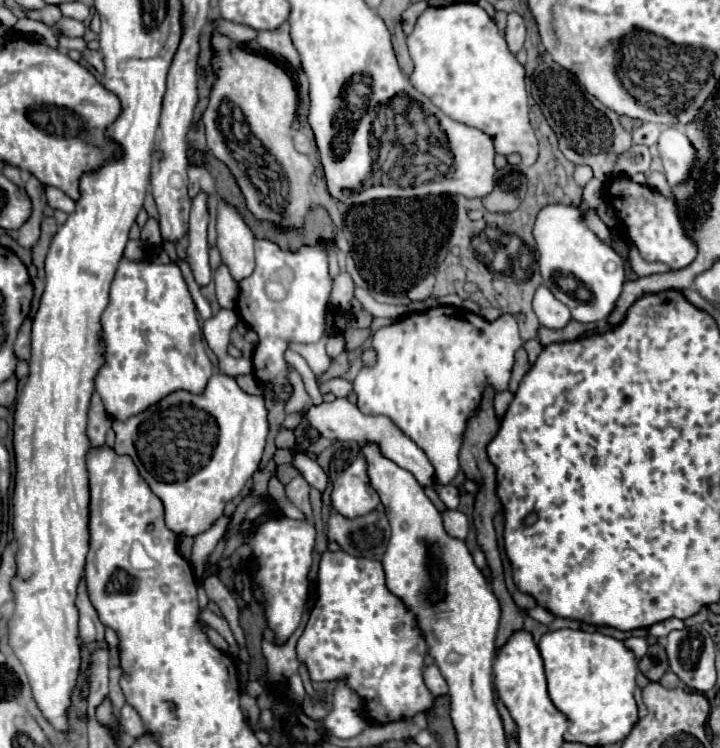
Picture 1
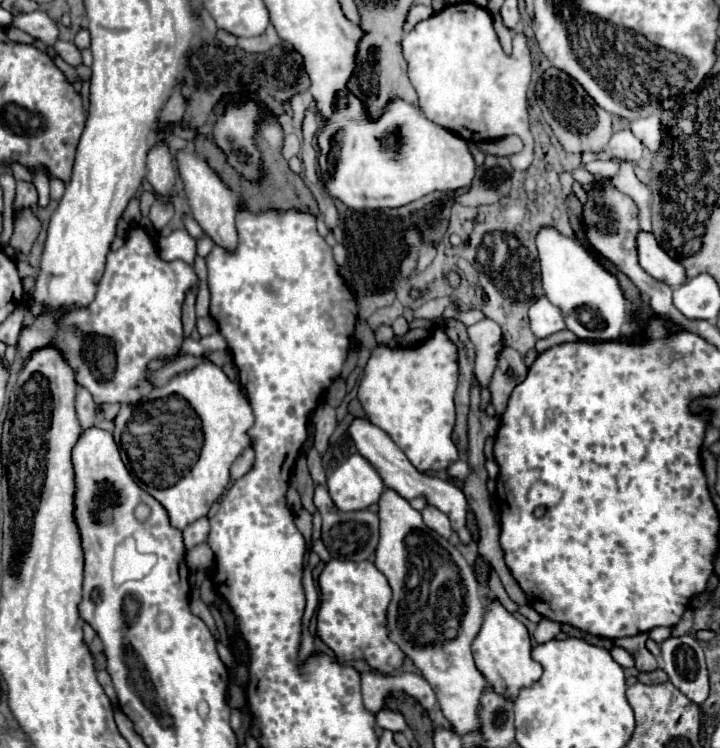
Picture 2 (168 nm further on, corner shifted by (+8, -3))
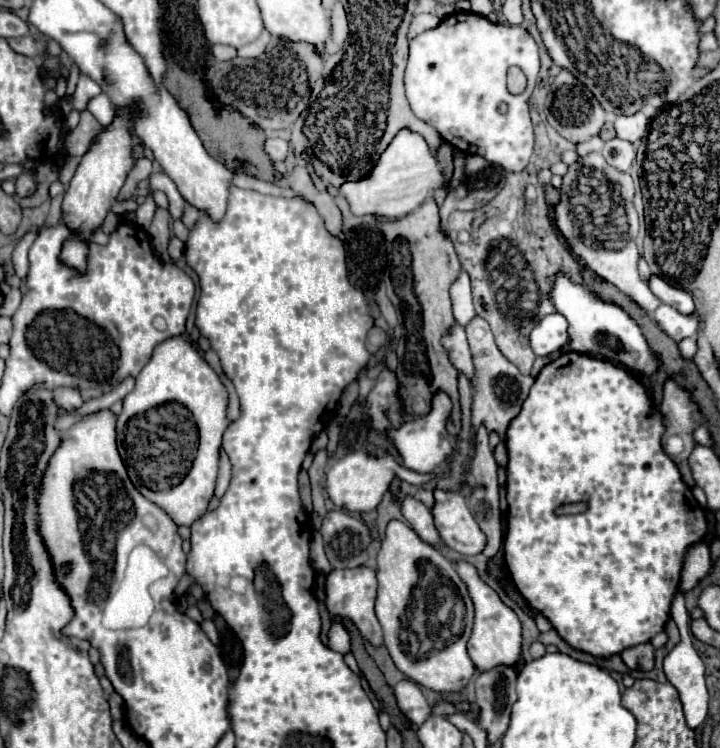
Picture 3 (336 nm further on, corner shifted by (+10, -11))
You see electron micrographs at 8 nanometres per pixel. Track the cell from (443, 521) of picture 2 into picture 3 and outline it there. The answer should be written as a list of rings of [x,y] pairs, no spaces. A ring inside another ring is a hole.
[[[406,496],[400,502],[400,506],[402,506],[406,522],[416,530],[416,534],[424,542],[428,542],[428,544],[438,544],[440,542],[440,534],[438,534],[438,530],[434,526],[434,516],[422,502]]]

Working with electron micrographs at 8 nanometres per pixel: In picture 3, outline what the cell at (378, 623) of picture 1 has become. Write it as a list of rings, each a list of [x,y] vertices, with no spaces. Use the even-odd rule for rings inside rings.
[[[358,566],[352,570],[332,570],[326,576],[326,610],[332,616],[332,624],[328,630],[328,646],[340,654],[348,654],[350,652],[350,632],[344,626],[344,620],[354,622],[354,626],[360,630],[362,638],[368,640],[374,646],[380,646],[384,642],[382,638],[382,628],[374,616],[374,602],[376,602],[376,590],[378,590],[378,582],[376,582],[376,572],[366,568],[366,566]]]

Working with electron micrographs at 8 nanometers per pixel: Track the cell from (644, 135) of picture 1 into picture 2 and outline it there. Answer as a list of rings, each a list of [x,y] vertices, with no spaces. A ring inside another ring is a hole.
[[[630,130],[614,132],[608,142],[608,152],[616,158],[624,158],[626,162],[638,162],[642,158],[642,150],[642,142]]]

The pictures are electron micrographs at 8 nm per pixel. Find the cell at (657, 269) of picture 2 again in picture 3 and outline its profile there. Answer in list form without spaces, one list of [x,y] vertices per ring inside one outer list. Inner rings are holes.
[[[652,274],[650,280],[648,280],[648,286],[662,302],[666,302],[666,304],[670,304],[670,306],[674,306],[674,308],[678,308],[680,312],[686,312],[686,314],[694,312],[692,296],[688,292],[684,292],[682,288],[676,288],[676,286],[668,284],[662,276]]]

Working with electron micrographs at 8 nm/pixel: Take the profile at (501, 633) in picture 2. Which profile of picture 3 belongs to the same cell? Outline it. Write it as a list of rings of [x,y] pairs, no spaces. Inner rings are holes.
[[[458,562],[456,570],[462,576],[462,580],[466,582],[470,598],[472,598],[474,608],[476,608],[474,630],[472,630],[472,636],[468,640],[468,656],[472,658],[474,666],[480,672],[486,672],[486,670],[502,666],[502,664],[516,666],[520,662],[520,658],[522,658],[522,626],[520,626],[518,616],[514,614],[514,610],[510,610],[500,600],[496,590],[492,590],[488,584],[484,584],[478,578],[478,572],[476,572],[474,566],[470,566],[466,562]]]

